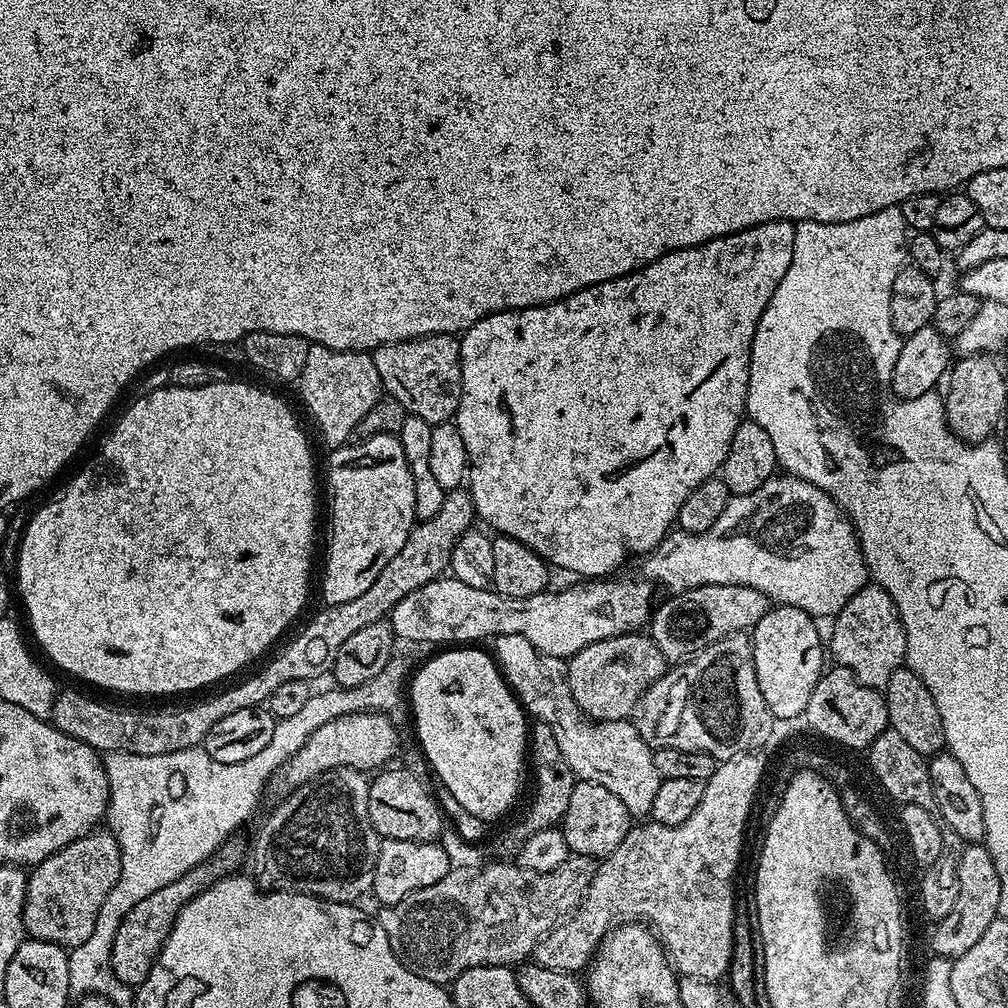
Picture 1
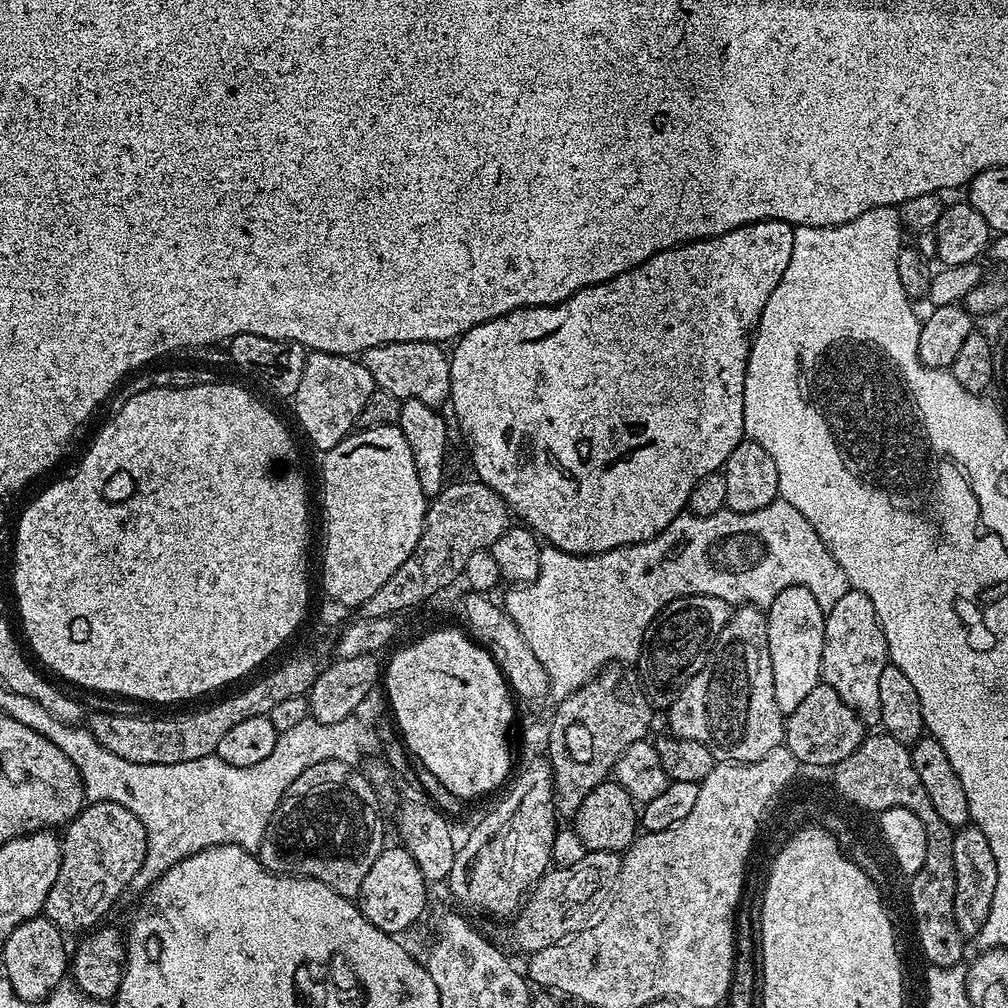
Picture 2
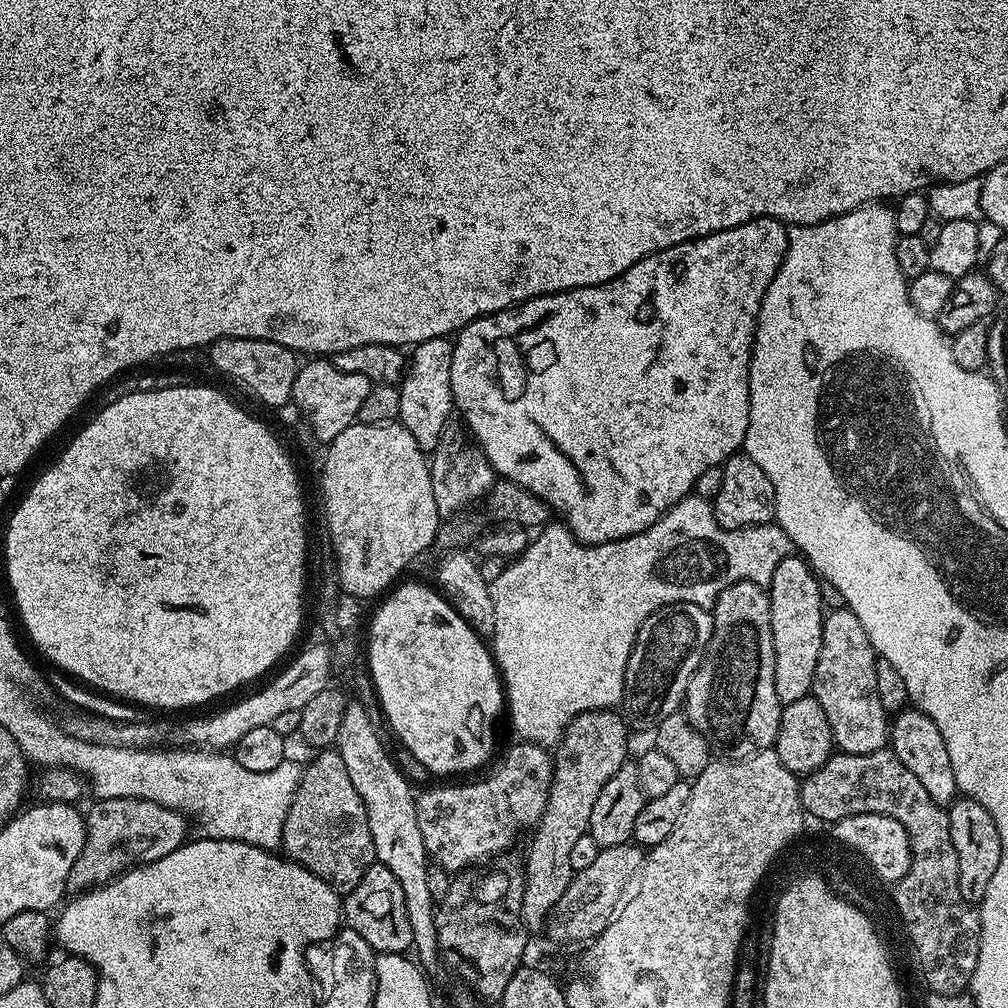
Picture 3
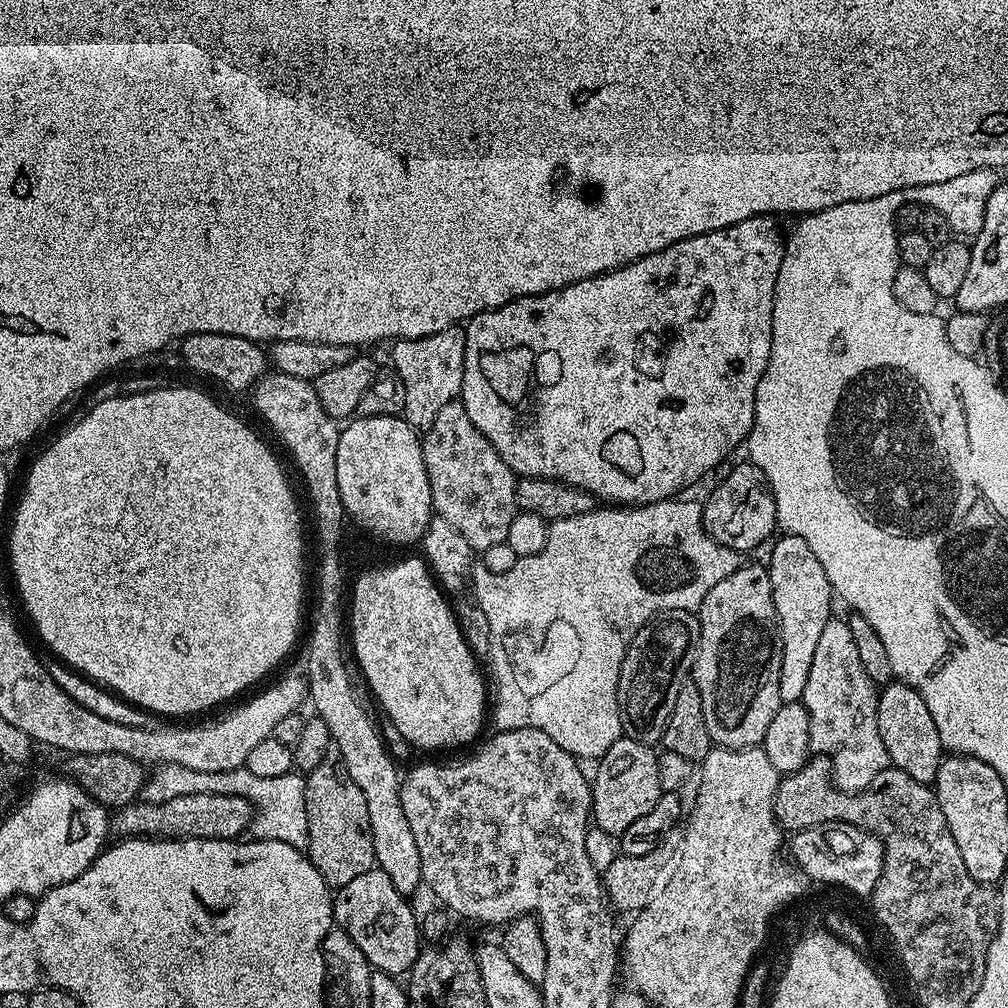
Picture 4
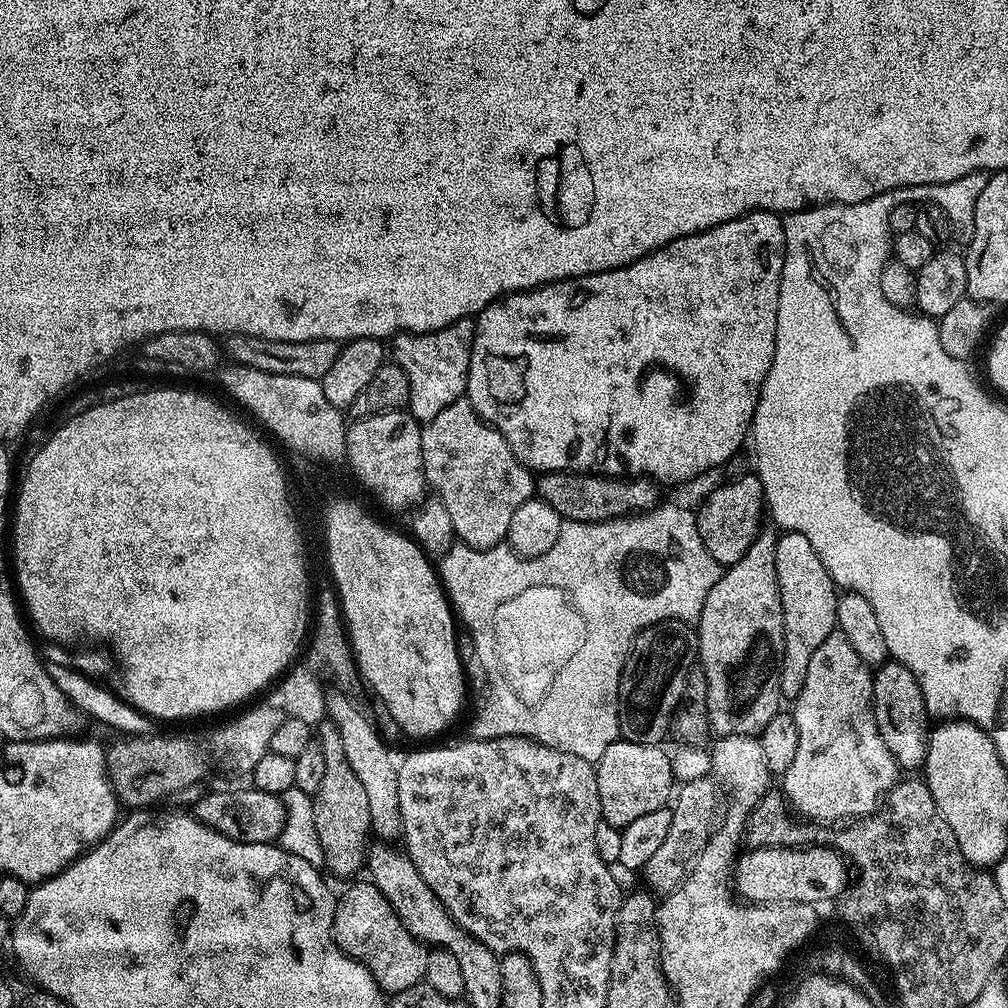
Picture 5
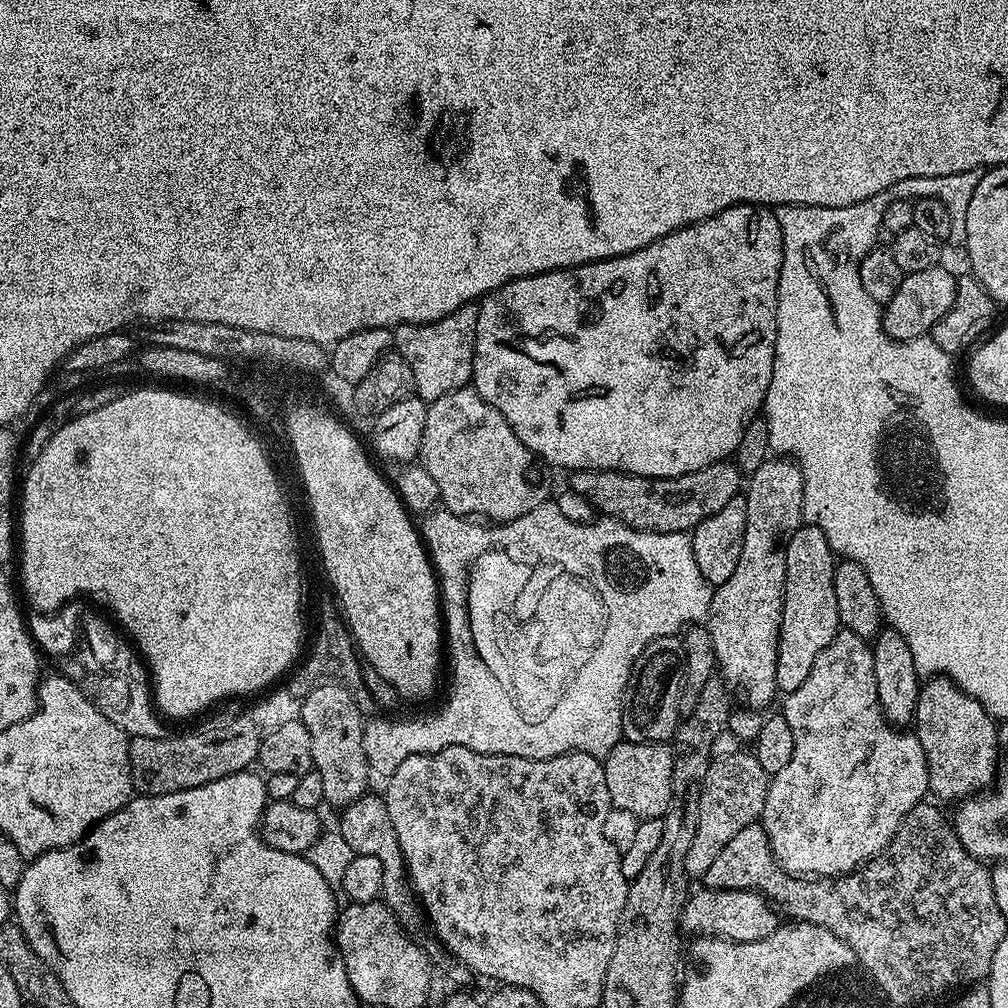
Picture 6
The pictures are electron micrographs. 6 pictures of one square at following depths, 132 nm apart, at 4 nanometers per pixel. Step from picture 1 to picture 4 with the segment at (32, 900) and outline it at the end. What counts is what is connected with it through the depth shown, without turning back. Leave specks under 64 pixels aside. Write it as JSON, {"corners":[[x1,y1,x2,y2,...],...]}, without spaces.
{"corners":[[182,794,169,800,140,803,115,809,110,828,117,837,235,840,249,831,252,822,252,804,234,794]]}

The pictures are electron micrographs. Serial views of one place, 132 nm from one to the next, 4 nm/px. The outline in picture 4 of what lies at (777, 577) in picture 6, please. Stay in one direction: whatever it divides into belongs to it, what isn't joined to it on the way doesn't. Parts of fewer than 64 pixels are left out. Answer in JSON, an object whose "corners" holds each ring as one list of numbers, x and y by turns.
{"corners":[[741,563,740,568,734,570,734,574,722,578,722,582,718,582,718,586,714,586,714,590,710,590,710,594,706,594,706,598,701,602,698,609,698,615,700,618,700,653,696,656,694,679,698,690,702,694,702,708,703,713,706,714,706,728,710,730,710,738,713,745,722,748,750,748,763,745,764,735,767,728,770,727,770,721,774,718,774,714,778,714,782,703,780,699,780,671,782,670,780,630,768,568,760,564]]}

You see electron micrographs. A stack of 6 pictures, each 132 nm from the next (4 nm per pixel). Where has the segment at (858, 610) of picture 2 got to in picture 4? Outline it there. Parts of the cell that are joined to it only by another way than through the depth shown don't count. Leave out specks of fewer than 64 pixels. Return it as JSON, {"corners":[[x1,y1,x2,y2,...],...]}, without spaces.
{"corners":[[847,619,828,620,814,649,802,703,810,714,813,749,832,761,836,786,843,792,861,792,872,785,883,768,889,767,888,751,878,730,877,695,877,685,872,683,858,656,851,623]]}

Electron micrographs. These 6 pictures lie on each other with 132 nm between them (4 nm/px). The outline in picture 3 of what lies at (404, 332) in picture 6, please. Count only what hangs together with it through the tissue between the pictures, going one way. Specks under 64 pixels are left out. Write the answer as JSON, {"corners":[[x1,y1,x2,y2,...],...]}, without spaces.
{"corners":[[439,336,415,345,410,352,410,363,407,365,404,379,400,381,400,419,406,430,414,437,414,442,425,452,431,454,442,438,442,430,449,427,448,415,453,415,454,401,450,386,450,358,453,341]]}

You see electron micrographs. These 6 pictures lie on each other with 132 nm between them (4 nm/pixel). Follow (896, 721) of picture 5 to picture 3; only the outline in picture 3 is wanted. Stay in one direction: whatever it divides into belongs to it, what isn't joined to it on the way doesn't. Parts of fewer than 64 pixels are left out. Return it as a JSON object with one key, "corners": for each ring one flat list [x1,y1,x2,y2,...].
{"corners":[[915,706,905,707,903,710,895,713,890,720,890,750,922,782,926,789,926,794,934,798,934,802,945,806,957,799,958,789,956,779,954,778,954,766,950,766,950,754,946,751,946,741,943,740,938,726,926,718]]}

